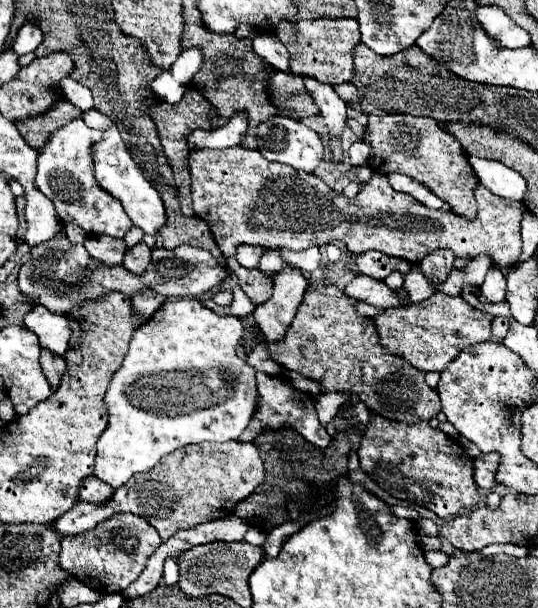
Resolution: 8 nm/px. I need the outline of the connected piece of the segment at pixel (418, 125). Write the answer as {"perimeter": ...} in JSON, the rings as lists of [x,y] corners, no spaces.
{"perimeter":[[[402,113],[370,115],[366,139],[374,147],[370,167],[376,173],[404,173],[420,183],[428,185],[438,197],[442,197],[452,211],[464,215],[466,219],[476,217],[478,203],[474,199],[474,189],[480,183],[468,155],[460,149],[460,143],[430,117],[412,117]]]}

